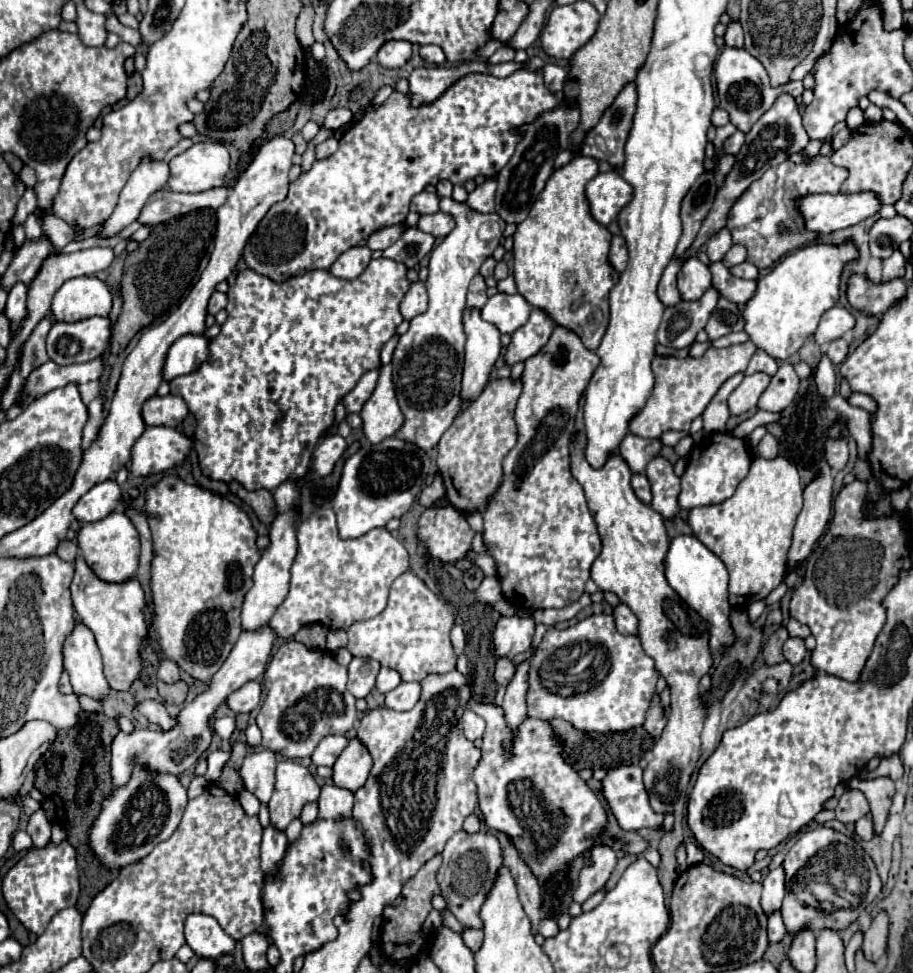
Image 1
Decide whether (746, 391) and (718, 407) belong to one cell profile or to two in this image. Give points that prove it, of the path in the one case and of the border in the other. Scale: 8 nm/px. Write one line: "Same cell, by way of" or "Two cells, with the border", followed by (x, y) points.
Two cells, with the border (731, 416), (728, 407), (728, 397), (730, 397), (730, 395), (736, 390), (736, 387), (738, 387), (738, 385), (742, 383), (745, 376)

